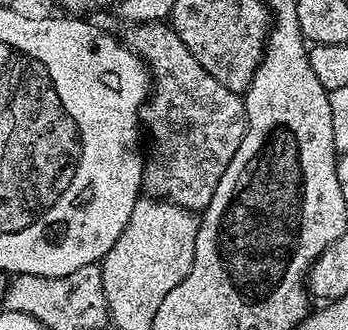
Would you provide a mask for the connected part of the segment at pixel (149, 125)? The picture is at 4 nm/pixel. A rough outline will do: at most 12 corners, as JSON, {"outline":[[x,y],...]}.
{"outline":[[160,21],[125,44],[150,81],[142,192],[207,208],[247,107]]}

